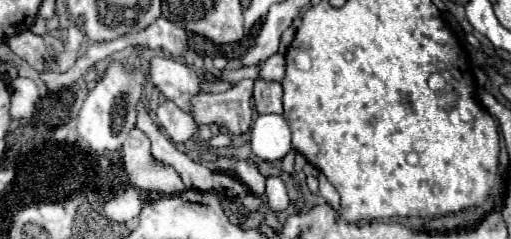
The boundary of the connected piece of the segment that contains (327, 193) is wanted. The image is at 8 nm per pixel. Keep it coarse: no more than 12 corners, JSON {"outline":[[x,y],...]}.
{"outline":[[319,172],[319,194],[339,210],[339,192]]}

